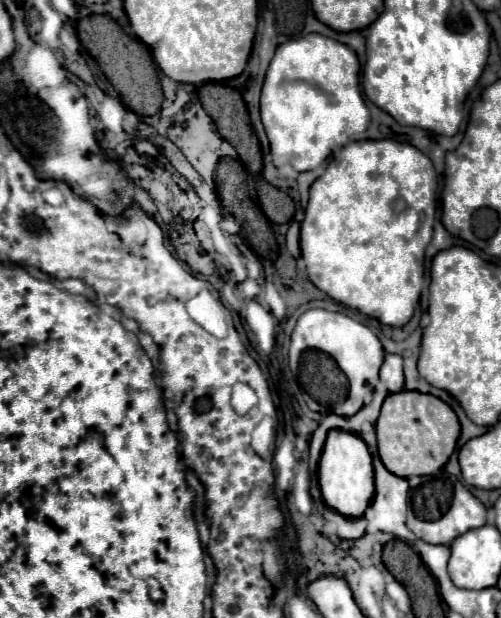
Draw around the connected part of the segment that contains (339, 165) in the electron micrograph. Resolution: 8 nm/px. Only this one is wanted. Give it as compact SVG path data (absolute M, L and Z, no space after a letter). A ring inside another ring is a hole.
M394 139L361 140L342 147L326 171L312 183L305 209L300 249L310 281L332 299L376 317L384 325L404 327L424 283L424 251L433 235L437 174L432 161L416 147Z

